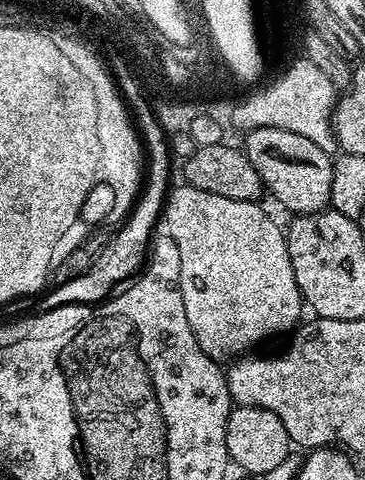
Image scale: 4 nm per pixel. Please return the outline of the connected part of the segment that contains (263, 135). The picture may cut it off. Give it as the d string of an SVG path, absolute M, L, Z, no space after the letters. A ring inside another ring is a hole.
M256 127L245 130L246 137L240 142L246 158L256 167L263 186L284 208L287 214L319 213L330 204L332 171L331 154L312 139L296 135L296 131L284 131L282 127Z

